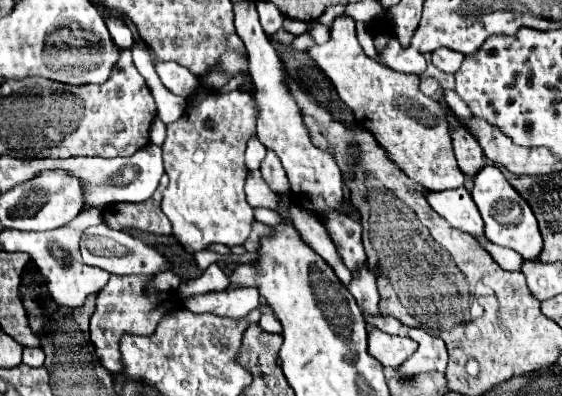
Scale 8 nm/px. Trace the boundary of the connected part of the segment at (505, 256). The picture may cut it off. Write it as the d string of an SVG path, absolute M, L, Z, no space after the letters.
M479 236L477 242L491 254L491 258L493 258L503 270L513 270L513 272L519 272L519 270L521 270L523 258L521 258L515 250L509 250L509 248L505 248L505 246L497 246L497 244L489 242L485 236Z

